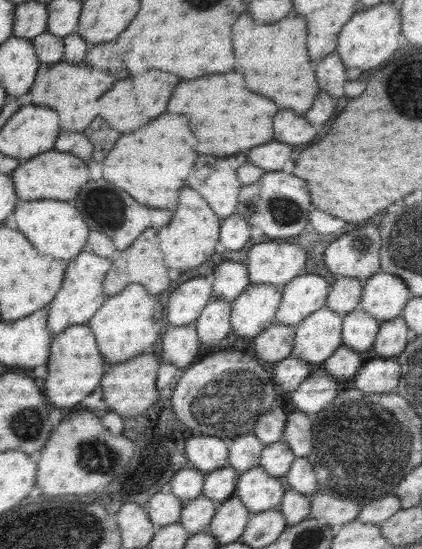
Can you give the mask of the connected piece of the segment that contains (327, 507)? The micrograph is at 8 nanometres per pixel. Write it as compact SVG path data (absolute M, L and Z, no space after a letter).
M316 492L310 498L311 512L309 517L334 529L356 520L362 506L348 498L339 496L338 493Z

